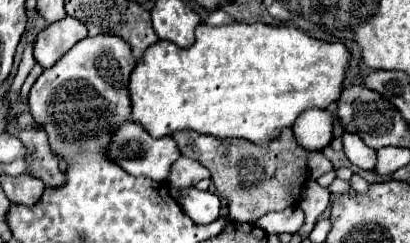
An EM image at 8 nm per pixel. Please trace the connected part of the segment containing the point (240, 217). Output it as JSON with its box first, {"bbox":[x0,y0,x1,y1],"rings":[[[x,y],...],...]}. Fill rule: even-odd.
{"bbox":[171,129,313,223],"rings":[[[189,129],[175,131],[171,137],[179,145],[183,157],[197,159],[211,171],[215,193],[227,199],[229,217],[233,221],[255,223],[269,211],[283,211],[299,203],[299,193],[307,179],[307,159],[313,151],[301,147],[291,129],[281,131],[281,135],[265,147],[245,139],[217,139]]]}

